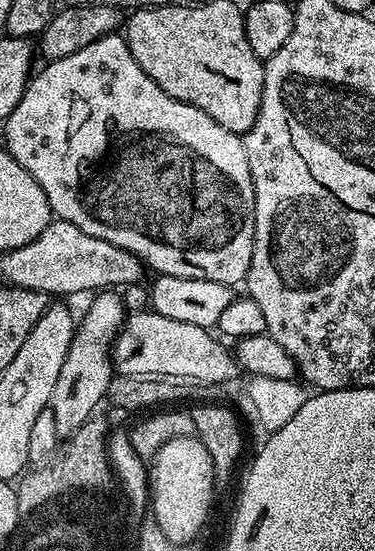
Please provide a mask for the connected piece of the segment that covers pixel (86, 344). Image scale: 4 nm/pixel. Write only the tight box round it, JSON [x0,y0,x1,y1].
[50,292,126,440]

